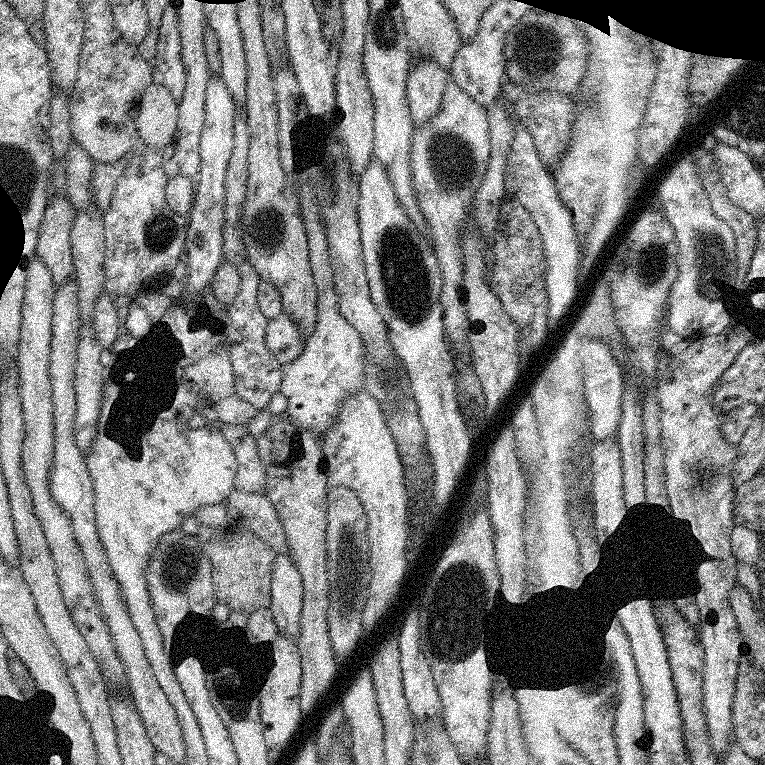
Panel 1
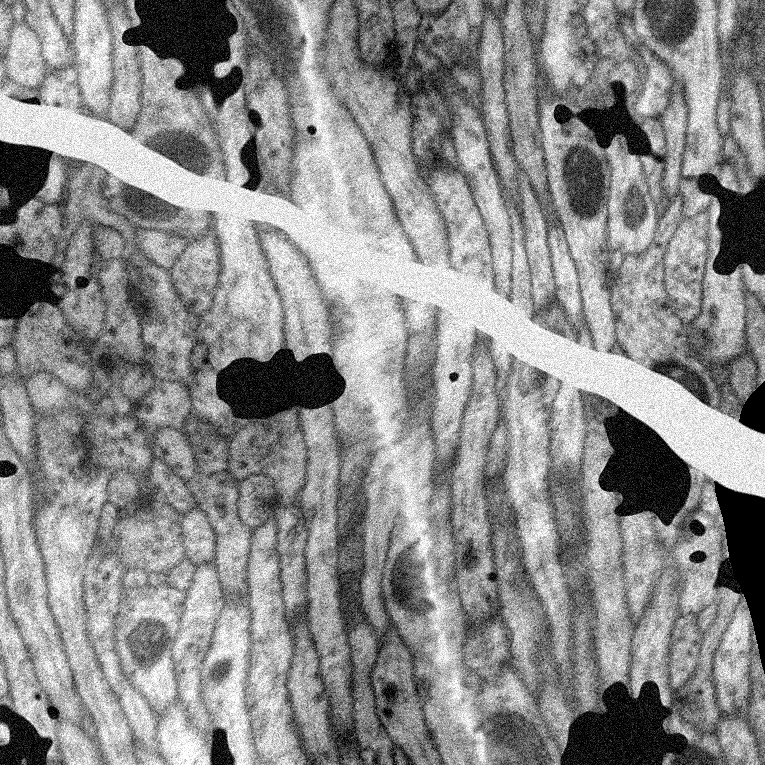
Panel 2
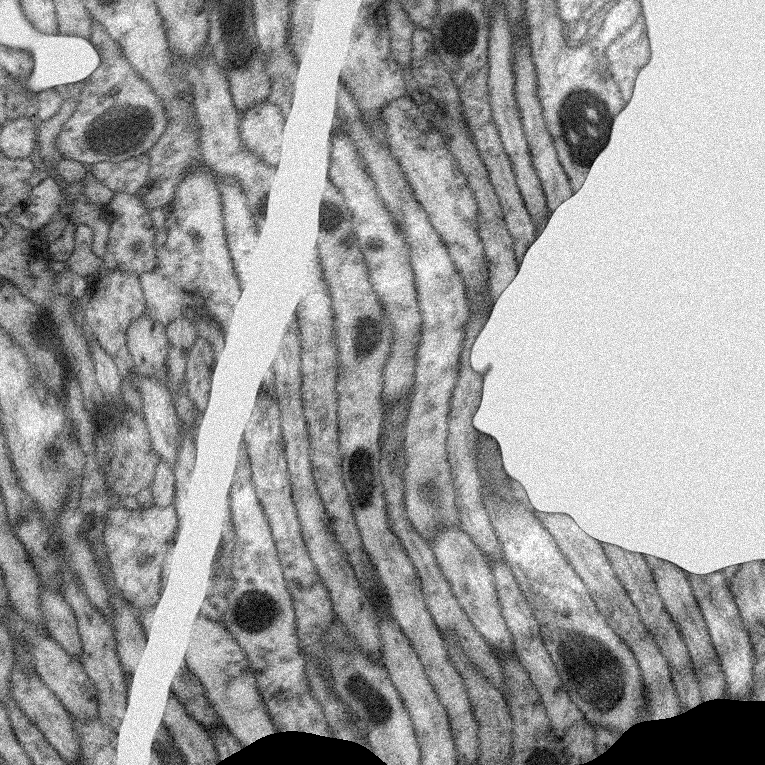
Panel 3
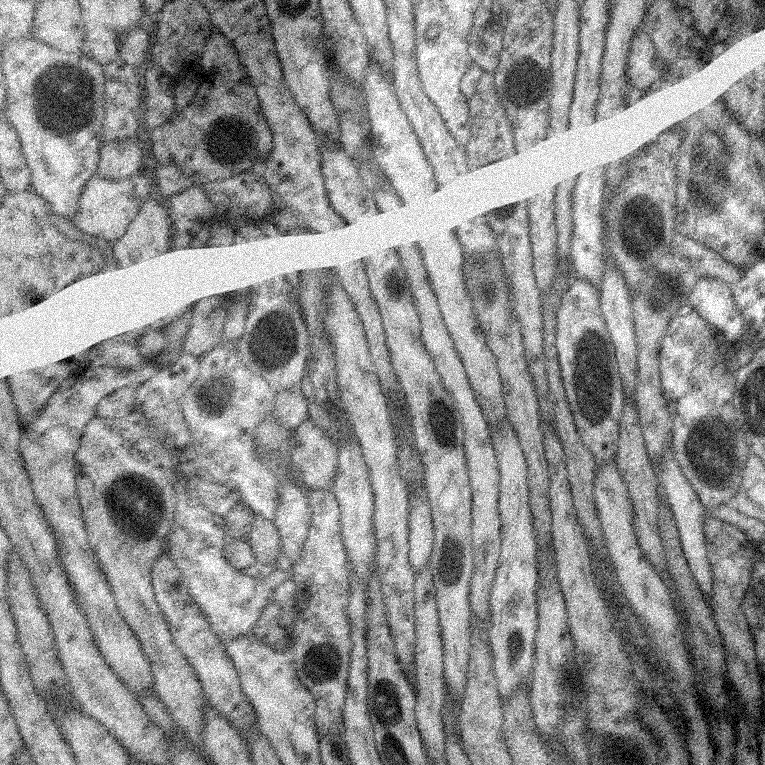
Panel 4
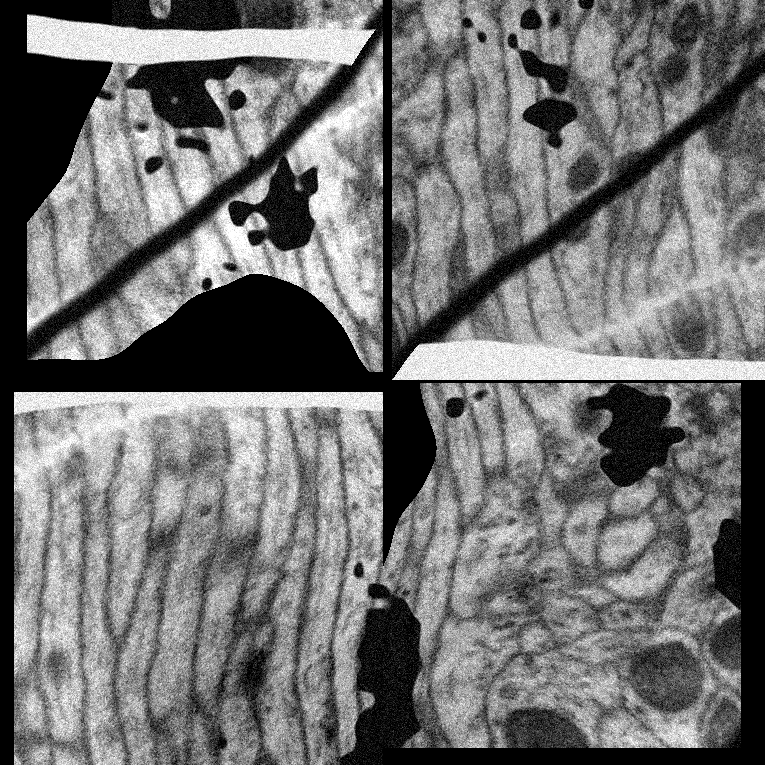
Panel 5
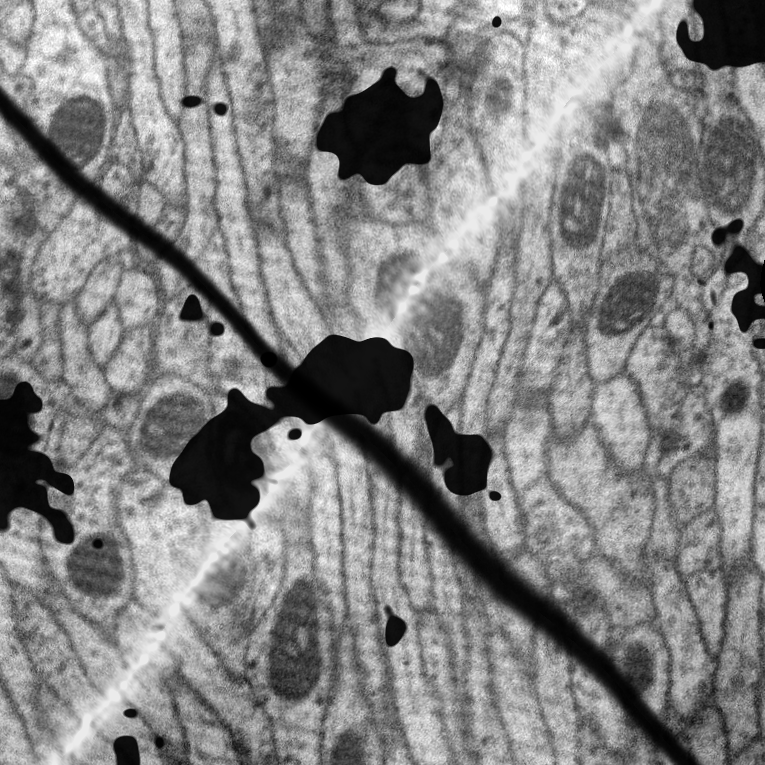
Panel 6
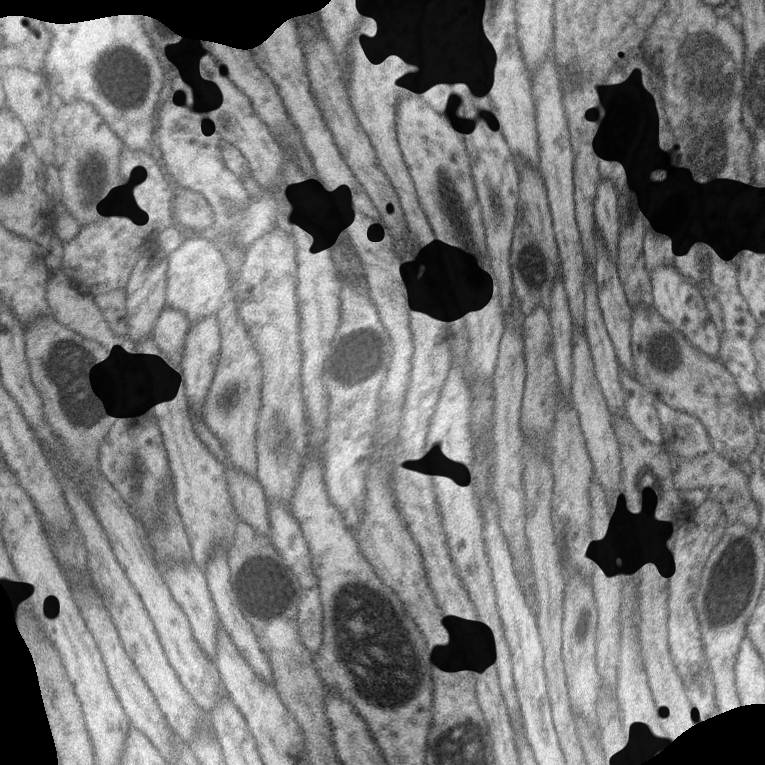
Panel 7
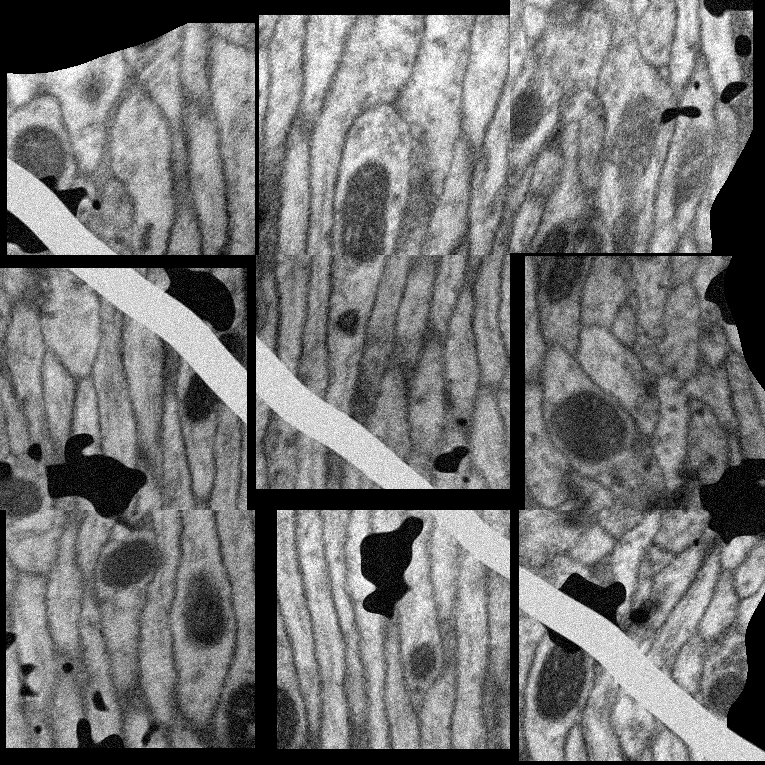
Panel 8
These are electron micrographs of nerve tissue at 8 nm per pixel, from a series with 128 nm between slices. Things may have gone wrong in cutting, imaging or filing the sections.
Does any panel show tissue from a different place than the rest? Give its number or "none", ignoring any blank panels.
none

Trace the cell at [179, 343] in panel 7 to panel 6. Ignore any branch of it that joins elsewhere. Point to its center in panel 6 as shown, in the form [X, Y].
[106, 334]

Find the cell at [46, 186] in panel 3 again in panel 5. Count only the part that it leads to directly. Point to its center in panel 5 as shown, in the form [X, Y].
[646, 580]

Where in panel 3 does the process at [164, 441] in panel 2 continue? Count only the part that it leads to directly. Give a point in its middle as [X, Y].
[149, 343]

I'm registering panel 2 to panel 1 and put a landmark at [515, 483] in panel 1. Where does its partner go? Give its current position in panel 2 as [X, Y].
[458, 444]

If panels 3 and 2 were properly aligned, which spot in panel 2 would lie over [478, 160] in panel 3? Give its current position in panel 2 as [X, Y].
[490, 196]

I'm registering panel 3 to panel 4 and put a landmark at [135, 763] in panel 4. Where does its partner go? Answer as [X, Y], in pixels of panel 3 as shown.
[54, 688]

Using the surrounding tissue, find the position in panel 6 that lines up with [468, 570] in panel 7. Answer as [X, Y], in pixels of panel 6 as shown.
[392, 574]

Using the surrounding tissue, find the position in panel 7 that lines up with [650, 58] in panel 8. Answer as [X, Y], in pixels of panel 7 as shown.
[703, 3]

